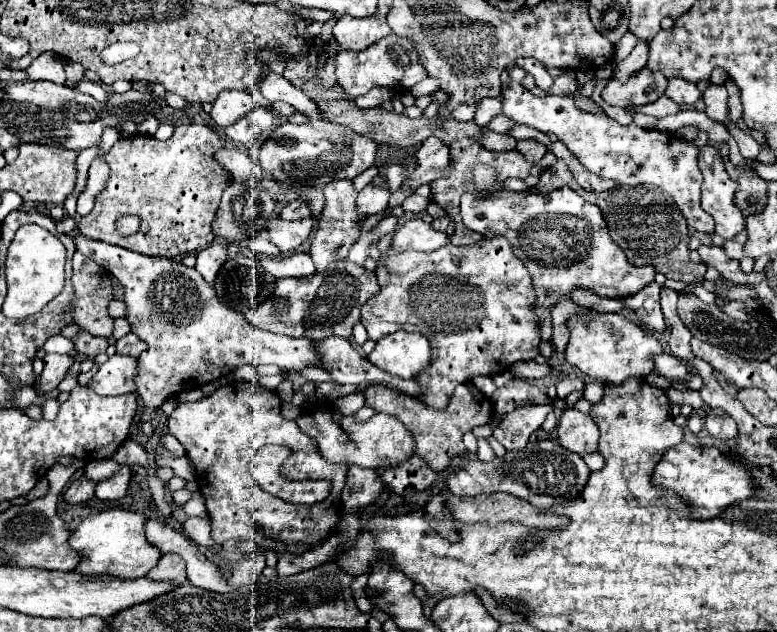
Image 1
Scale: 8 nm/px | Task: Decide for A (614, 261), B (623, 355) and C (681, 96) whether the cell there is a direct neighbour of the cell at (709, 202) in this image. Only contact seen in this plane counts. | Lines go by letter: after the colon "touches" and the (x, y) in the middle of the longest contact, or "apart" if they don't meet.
A: apart
B: apart
C: apart

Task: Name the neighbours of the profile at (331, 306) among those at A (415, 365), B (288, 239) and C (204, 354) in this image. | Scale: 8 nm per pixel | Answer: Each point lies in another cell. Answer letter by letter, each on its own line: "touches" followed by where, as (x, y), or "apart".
A: apart
B: apart
C: touches (277, 333)

